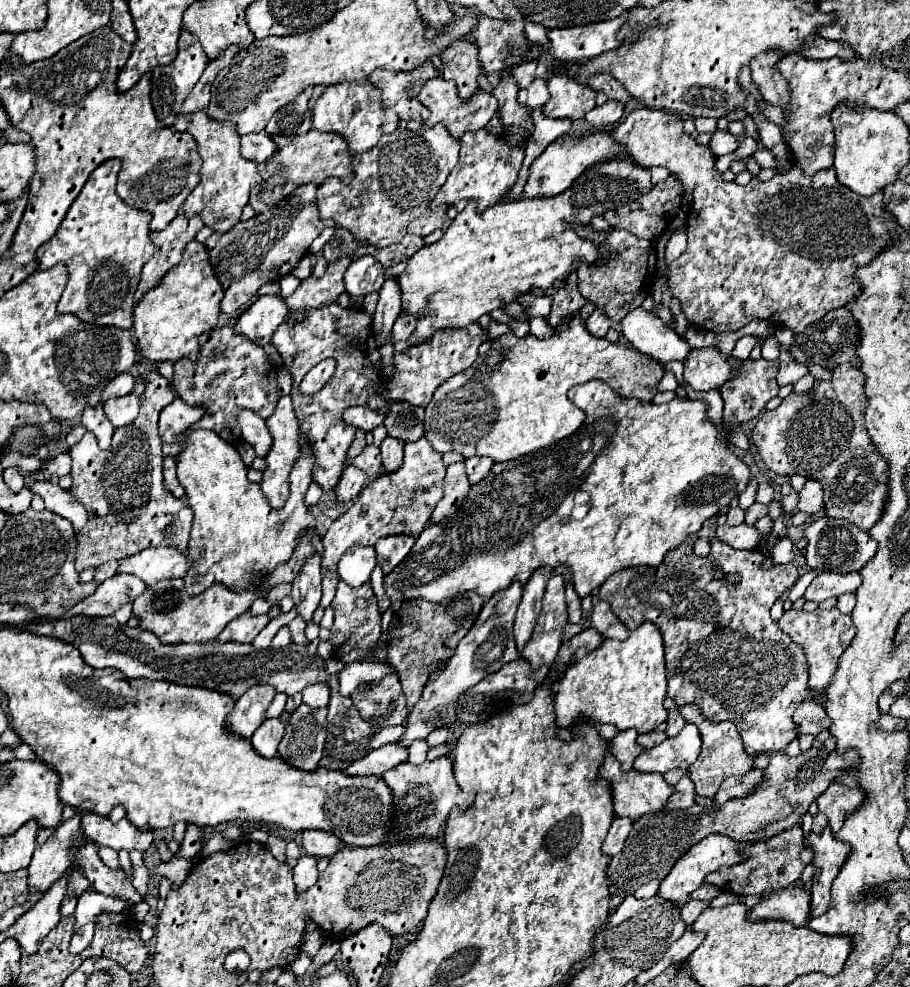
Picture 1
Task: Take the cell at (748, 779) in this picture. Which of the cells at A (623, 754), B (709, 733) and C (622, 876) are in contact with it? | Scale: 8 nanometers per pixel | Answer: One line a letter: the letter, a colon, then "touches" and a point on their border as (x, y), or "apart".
A: apart
B: touches (728, 777)
C: touches (744, 795)

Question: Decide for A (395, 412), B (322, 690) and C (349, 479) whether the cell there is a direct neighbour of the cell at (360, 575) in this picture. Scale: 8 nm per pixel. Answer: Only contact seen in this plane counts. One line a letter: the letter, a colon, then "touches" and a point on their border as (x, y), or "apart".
A: apart
B: apart
C: apart

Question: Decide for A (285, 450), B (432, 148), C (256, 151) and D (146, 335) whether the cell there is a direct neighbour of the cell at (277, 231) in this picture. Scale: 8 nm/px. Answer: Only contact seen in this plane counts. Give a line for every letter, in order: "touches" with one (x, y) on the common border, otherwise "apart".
A: apart
B: touches (318, 211)
C: apart
D: touches (215, 276)

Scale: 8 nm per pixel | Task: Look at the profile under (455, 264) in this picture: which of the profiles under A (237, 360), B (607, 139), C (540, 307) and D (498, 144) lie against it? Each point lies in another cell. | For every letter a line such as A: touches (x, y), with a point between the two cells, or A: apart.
A: apart
B: touches (578, 177)
C: touches (522, 294)
D: touches (484, 209)

